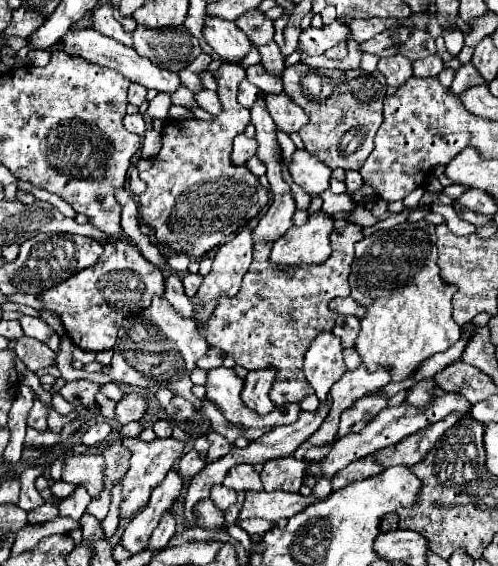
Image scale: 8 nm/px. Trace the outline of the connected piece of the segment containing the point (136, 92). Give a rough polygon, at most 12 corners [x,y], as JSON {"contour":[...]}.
{"contour":[[132,83],[128,89],[128,103],[142,105],[146,89]]}

